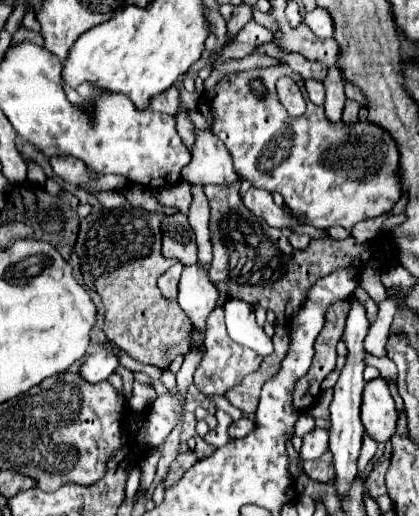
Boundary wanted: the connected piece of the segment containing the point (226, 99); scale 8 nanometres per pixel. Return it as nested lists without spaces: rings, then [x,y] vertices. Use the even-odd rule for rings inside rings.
[[[289,66],[267,68],[267,70],[261,70],[259,76],[263,78],[263,82],[269,90],[269,94],[263,100],[259,100],[249,90],[251,72],[239,72],[239,74],[223,76],[219,80],[219,84],[213,90],[203,92],[197,102],[197,110],[209,122],[211,132],[217,138],[221,138],[223,144],[227,146],[227,150],[231,152],[233,164],[235,164],[235,170],[239,172],[239,176],[249,180],[255,188],[279,192],[285,200],[285,206],[289,206],[295,212],[295,216],[305,214],[307,224],[311,224],[315,228],[341,226],[341,228],[351,230],[351,226],[361,220],[383,216],[383,214],[391,212],[391,208],[397,204],[397,200],[401,196],[401,182],[397,178],[399,152],[397,152],[393,138],[383,128],[379,128],[377,124],[371,124],[367,120],[359,120],[355,126],[345,126],[343,122],[339,122],[339,124],[329,122],[325,118],[323,106],[315,106],[307,98],[303,78],[297,72],[289,70]],[[283,74],[293,76],[293,80],[297,82],[297,86],[303,92],[303,98],[307,100],[307,112],[301,118],[291,118],[277,98],[275,82]]]

